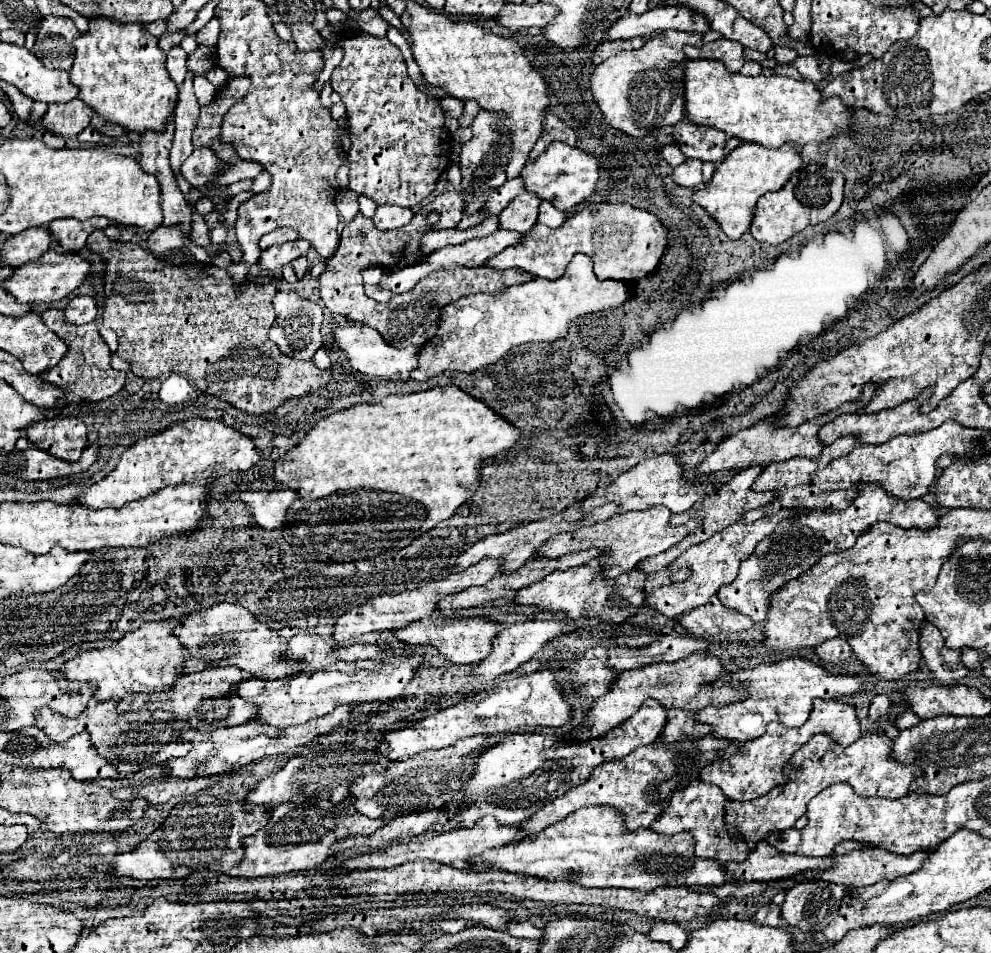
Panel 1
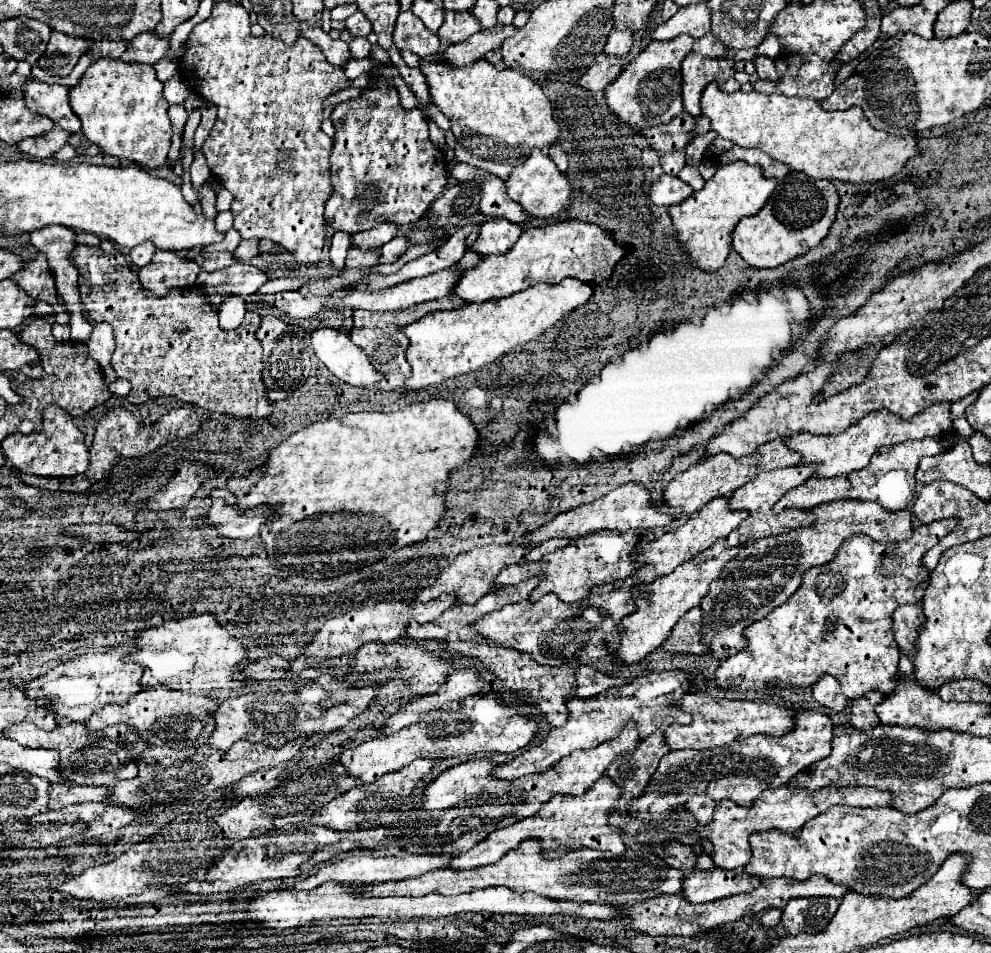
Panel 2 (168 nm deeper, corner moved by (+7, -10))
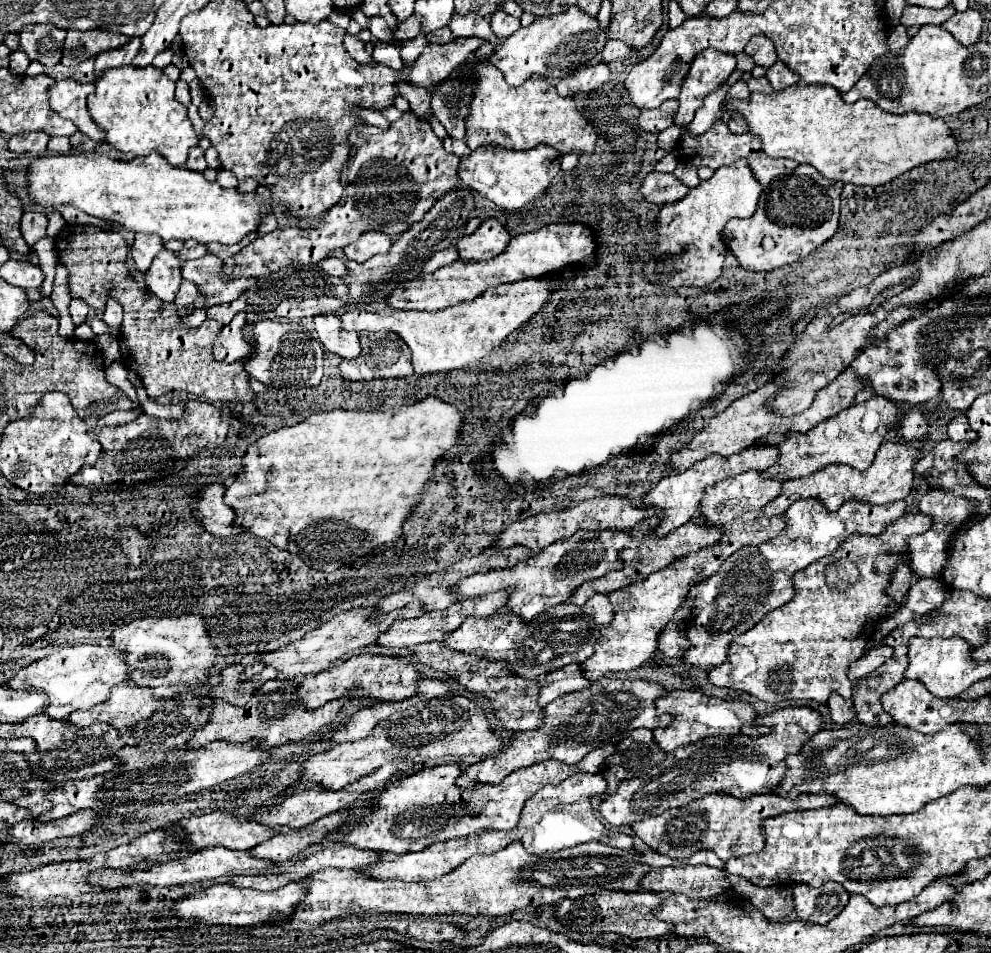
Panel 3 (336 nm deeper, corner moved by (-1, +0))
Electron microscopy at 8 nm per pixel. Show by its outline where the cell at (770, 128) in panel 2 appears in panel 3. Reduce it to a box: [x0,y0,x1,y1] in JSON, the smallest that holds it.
[727,83,957,187]

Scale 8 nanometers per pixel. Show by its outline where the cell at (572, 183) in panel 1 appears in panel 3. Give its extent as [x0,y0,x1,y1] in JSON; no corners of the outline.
[459,145,561,211]

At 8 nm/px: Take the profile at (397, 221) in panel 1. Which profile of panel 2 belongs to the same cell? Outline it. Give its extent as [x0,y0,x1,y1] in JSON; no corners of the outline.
[351,223,397,251]

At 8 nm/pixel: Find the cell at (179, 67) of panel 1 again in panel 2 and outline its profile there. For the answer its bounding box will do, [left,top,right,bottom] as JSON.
[163,81,191,105]

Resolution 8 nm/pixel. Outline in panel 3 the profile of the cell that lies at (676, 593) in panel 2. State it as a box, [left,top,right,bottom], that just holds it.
[583,567,697,679]

